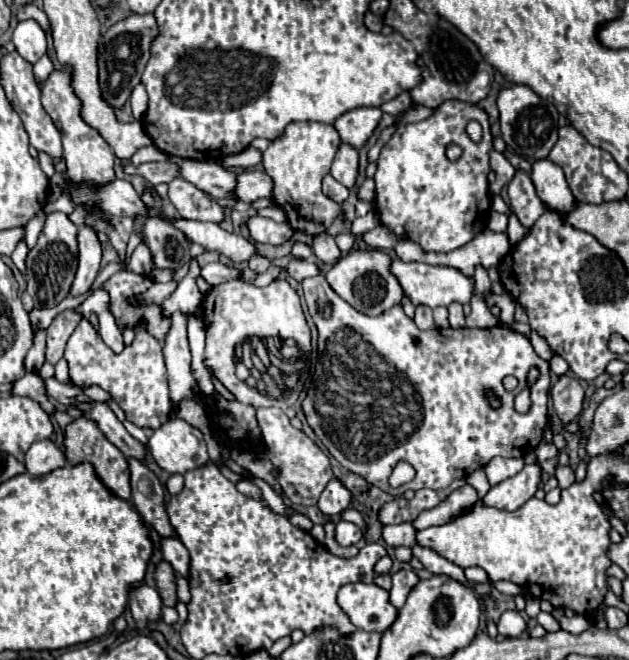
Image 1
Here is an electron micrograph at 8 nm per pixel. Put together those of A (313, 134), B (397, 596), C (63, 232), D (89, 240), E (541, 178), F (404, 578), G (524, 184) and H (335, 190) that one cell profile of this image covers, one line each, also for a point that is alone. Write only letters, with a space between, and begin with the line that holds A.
A
B F
C
D
E
G
H

